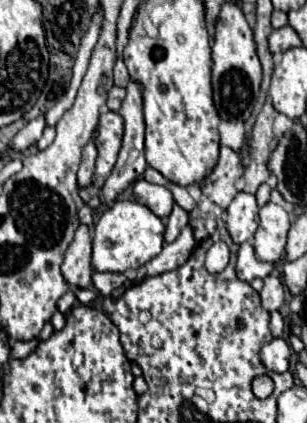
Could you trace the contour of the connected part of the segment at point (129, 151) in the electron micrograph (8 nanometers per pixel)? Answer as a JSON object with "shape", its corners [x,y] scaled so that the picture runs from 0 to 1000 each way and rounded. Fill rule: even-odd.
{"shape":[[[420,194],[414,203],[414,227],[401,236],[401,251],[388,260],[388,270],[407,284],[407,317],[401,317],[401,340],[388,355],[388,374],[381,388],[368,397],[368,407],[355,411],[342,440],[322,449],[322,473],[329,482],[362,482],[368,473],[381,473],[388,459],[401,459],[401,449],[433,435],[446,421],[466,416],[479,383],[472,383],[472,364],[466,364],[466,317],[472,317],[472,288],[466,288],[466,260],[459,260],[459,208],[446,194]]]}

